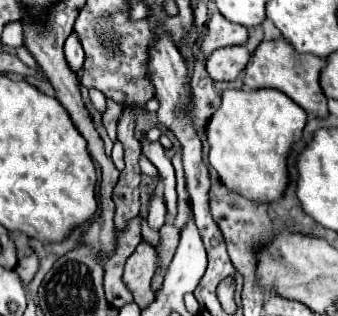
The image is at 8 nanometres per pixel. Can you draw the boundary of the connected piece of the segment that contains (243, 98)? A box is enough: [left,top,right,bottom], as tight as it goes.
[207,88,307,202]

